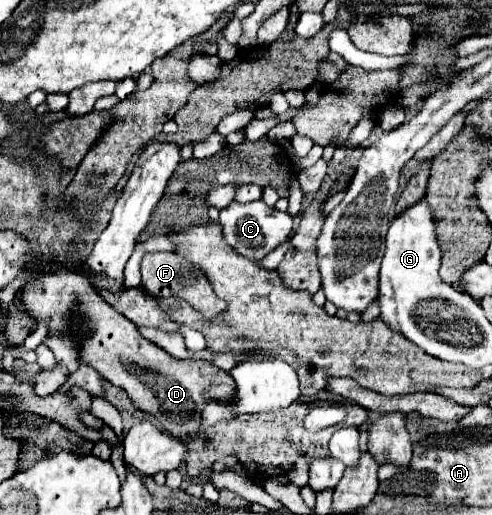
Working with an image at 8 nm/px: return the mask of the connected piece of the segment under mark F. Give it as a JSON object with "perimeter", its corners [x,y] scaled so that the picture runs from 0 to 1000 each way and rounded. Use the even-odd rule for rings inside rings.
{"perimeter":[[[333,487],[297,491],[289,499],[285,526],[289,526],[289,557],[313,577],[346,577],[346,573],[366,577],[366,581],[382,584],[398,604],[419,612],[419,619],[435,619],[447,608],[455,608],[455,600],[459,600],[455,592],[443,588],[443,577],[435,573],[431,553],[415,538],[415,530],[407,530],[407,522],[398,522],[398,515],[390,515],[378,499],[366,499],[362,491],[333,491]]]}

